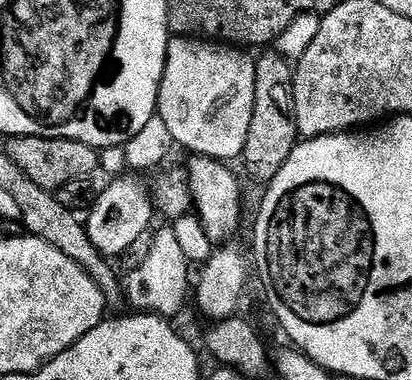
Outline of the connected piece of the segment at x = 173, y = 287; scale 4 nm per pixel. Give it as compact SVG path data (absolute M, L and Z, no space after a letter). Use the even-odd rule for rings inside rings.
M167 227L154 232L149 251L149 257L137 267L128 272L125 279L125 297L136 312L152 313L158 317L175 318L189 297L191 282L189 283L189 269L191 263L185 259L182 248L178 245L174 228Z

